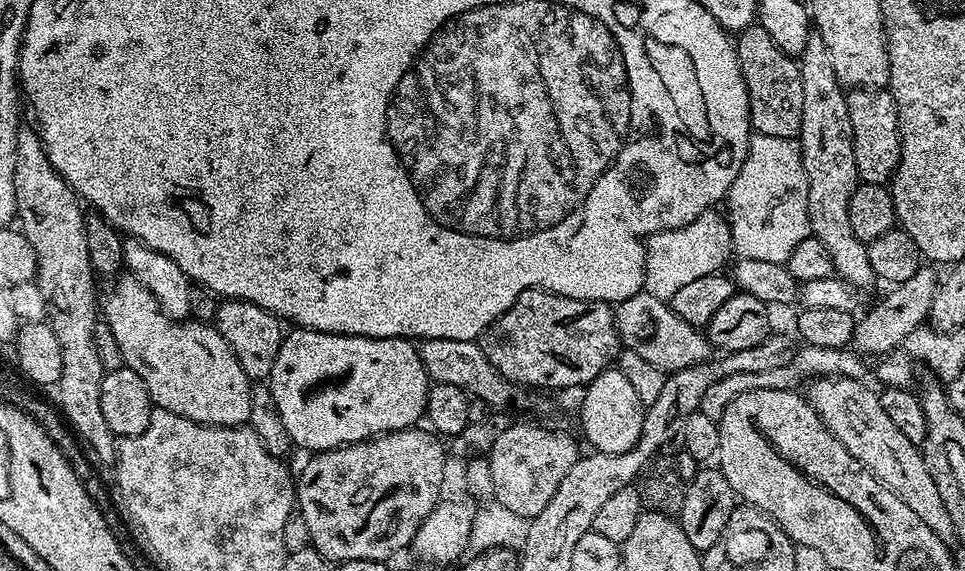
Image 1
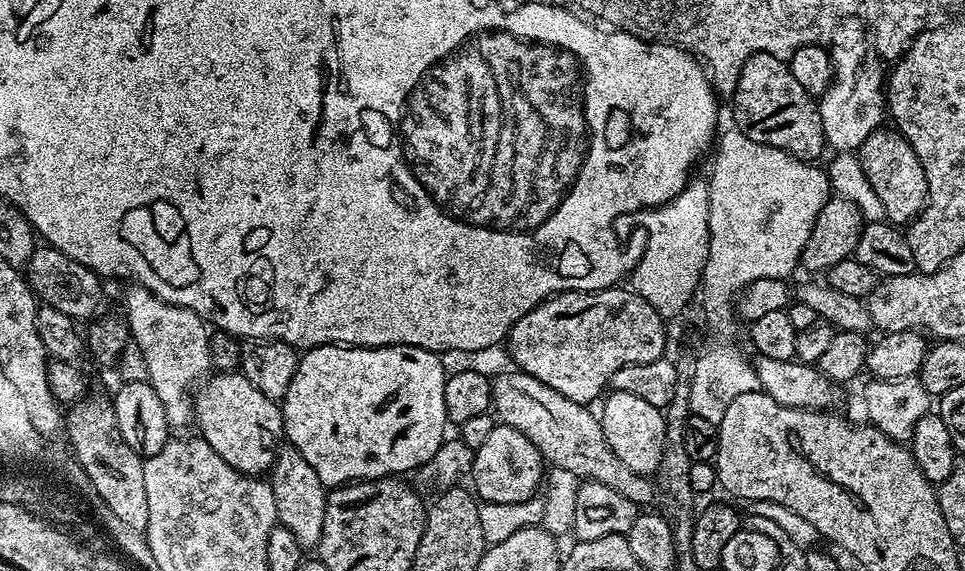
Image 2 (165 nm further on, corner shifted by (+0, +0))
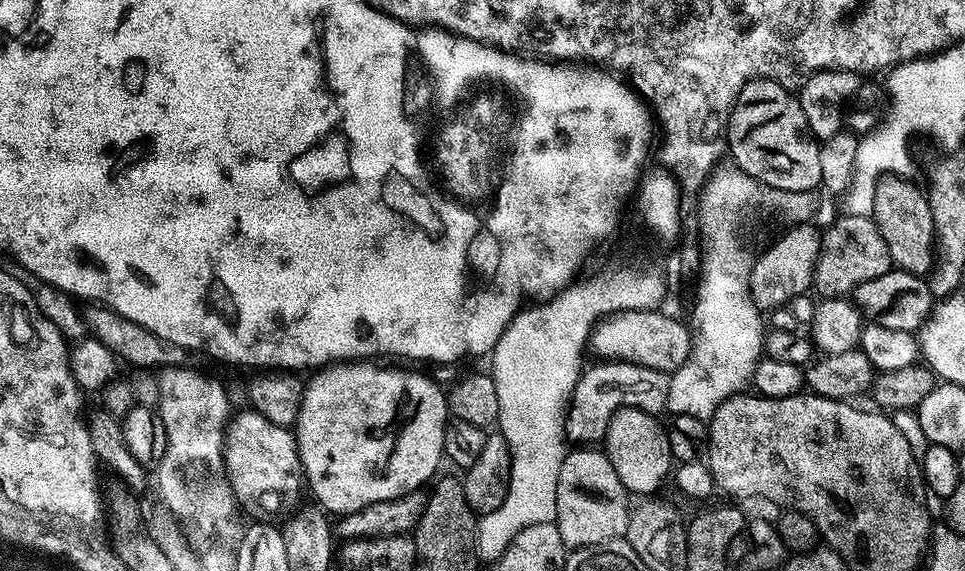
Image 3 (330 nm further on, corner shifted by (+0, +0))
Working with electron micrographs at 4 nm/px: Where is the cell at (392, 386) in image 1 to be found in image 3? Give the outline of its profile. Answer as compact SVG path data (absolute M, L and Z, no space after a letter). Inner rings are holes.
M332 362L309 376L294 435L307 491L316 495L315 503L325 513L336 518L354 514L372 503L421 491L437 475L436 467L445 459L444 427L450 413L445 389L431 375L379 368L376 362Z

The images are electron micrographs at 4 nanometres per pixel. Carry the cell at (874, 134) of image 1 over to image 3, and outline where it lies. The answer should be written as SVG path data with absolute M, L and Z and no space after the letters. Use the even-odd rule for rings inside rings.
M883 176L875 188L874 210L871 216L886 242L886 250L890 250L893 265L901 272L927 277L934 267L934 249L938 244L936 223L930 210L927 191L923 187L919 188L918 185L912 183L916 182L903 176Z

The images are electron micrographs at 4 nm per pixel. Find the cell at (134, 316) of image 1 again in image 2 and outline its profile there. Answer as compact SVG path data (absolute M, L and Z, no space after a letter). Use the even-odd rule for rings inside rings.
M239 370L209 375L195 389L194 420L197 425L200 423L199 435L212 447L214 454L234 466L234 470L257 478L271 469L284 436L280 404L266 398L266 394L257 390Z

